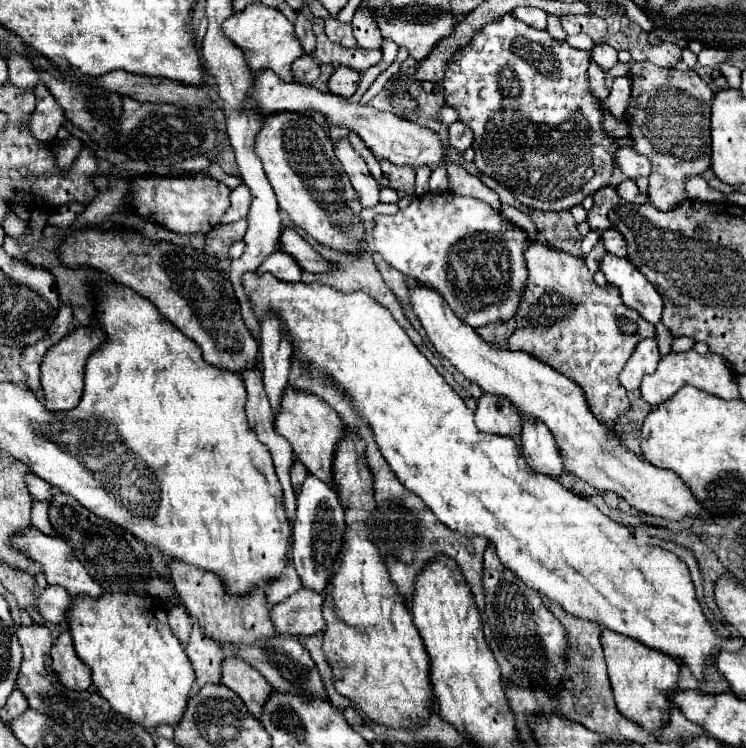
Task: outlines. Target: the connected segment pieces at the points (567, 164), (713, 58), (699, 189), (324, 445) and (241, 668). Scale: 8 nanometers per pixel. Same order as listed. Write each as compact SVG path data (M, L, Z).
M508 15L500 23L486 25L472 39L472 45L462 49L446 67L442 81L444 99L446 105L456 109L460 121L474 131L474 163L482 173L502 183L520 203L534 201L534 209L564 211L582 203L584 197L594 195L610 181L620 145L604 129L604 105L590 89L588 65L588 51L578 51L566 41L556 41L548 31L532 29Z
M702 49L698 53L698 63L704 67L718 67L720 63L728 61L730 53L722 51L722 49Z
M688 177L688 185L686 185L688 197L694 201L708 201L708 203L718 203L724 201L726 195L720 193L718 189L710 187L708 181L704 177Z
M294 387L284 389L280 409L274 415L274 431L288 439L296 459L300 459L312 475L316 475L320 481L324 481L328 485L334 485L332 471L330 471L332 455L334 455L336 441L340 441L340 437L344 435L346 429L344 429L338 413L326 401L322 401L320 397L316 397L312 393L298 391Z
M226 657L222 661L222 683L238 693L238 697L244 701L244 705L254 717L260 717L272 685L264 681L264 677L256 673L252 665L236 657Z

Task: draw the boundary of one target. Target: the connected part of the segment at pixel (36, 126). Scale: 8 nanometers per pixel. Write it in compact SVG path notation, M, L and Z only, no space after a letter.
M36 87L36 107L28 119L28 131L40 141L40 143L50 143L58 129L64 123L64 111L58 105L58 101L52 97L52 93L44 87Z

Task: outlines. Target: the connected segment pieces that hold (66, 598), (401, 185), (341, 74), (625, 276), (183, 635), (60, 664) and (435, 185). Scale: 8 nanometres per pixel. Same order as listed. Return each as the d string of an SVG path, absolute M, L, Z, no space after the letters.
M46 585L38 595L38 611L48 623L66 623L66 611L72 603L72 597L60 585Z
M380 159L380 165L382 165L384 175L392 181L392 185L390 185L392 189L404 191L406 195L414 193L416 169L412 169L412 167L396 167L396 165L392 165L390 161L384 161L384 159Z
M344 65L336 67L332 77L328 79L330 93L340 95L340 97L352 97L358 89L358 83L360 83L360 73L350 67L344 67Z
M606 253L604 261L600 263L600 271L620 289L620 297L626 307L638 311L652 325L660 323L664 309L662 297L628 259L618 259Z
M176 605L172 609L168 609L168 623L172 627L172 633L178 637L178 641L182 645L188 643L190 639L190 629L192 629L192 623L190 623L190 617L188 613L184 611L182 605Z
M62 631L56 643L50 651L52 657L52 671L56 673L56 679L74 691L84 691L90 687L90 669L78 659L72 637L68 631Z
M436 167L430 175L430 191L432 193L442 193L448 189L448 177L444 173L444 167Z

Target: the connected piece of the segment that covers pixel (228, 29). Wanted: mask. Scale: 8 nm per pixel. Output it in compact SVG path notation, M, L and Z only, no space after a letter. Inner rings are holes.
M252 3L248 9L234 13L224 21L224 35L238 45L248 61L248 67L252 71L270 69L274 71L282 81L294 81L292 77L292 63L304 55L300 41L294 35L294 25L274 7L268 7L264 3Z

